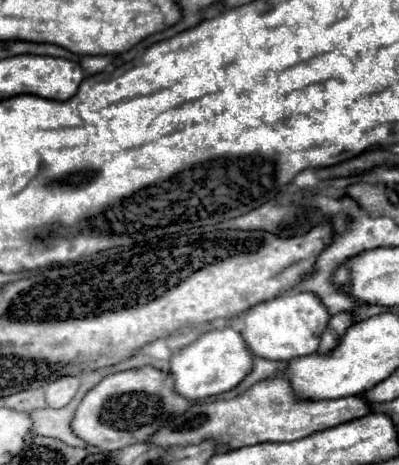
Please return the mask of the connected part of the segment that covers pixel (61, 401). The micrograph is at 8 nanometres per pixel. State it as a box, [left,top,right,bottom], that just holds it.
[46,375,80,407]

